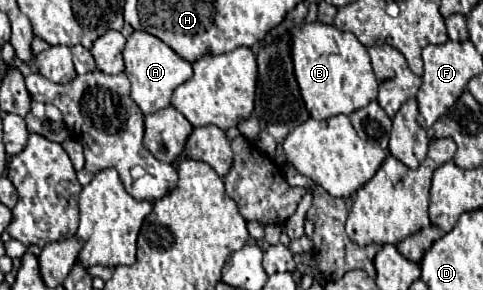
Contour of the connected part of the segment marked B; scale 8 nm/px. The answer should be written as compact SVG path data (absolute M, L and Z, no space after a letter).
M323 22L305 24L295 32L295 40L291 42L291 56L301 96L311 118L315 120L325 120L337 114L349 116L351 112L365 108L371 100L377 98L379 84L373 74L367 48L353 32L341 32L335 26L327 26Z

